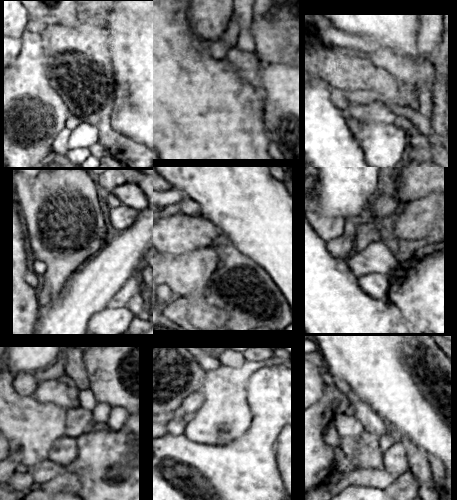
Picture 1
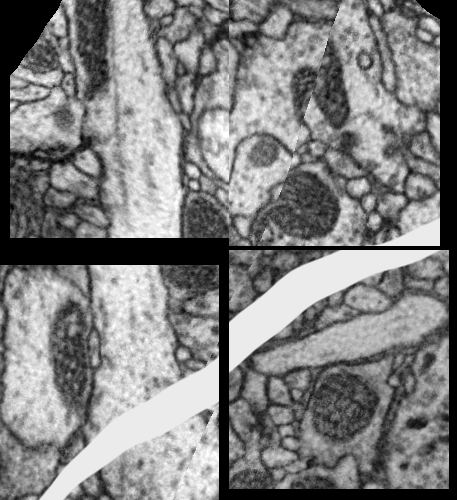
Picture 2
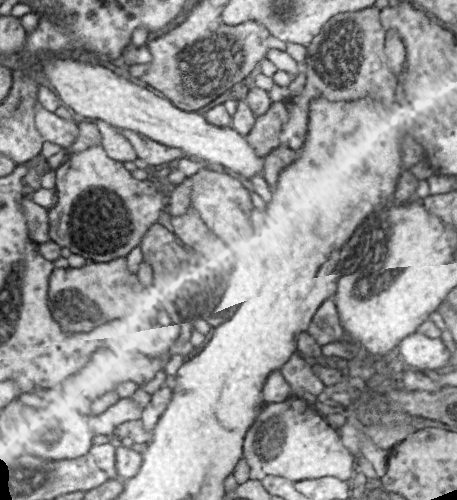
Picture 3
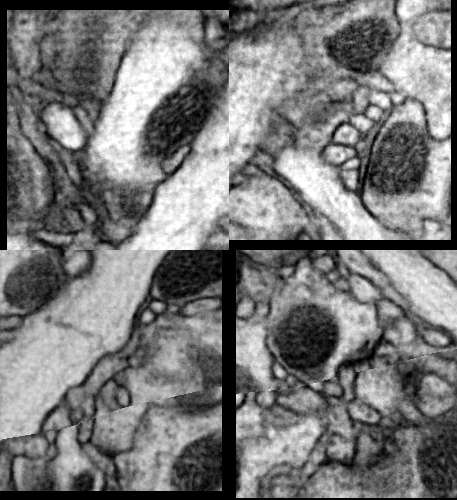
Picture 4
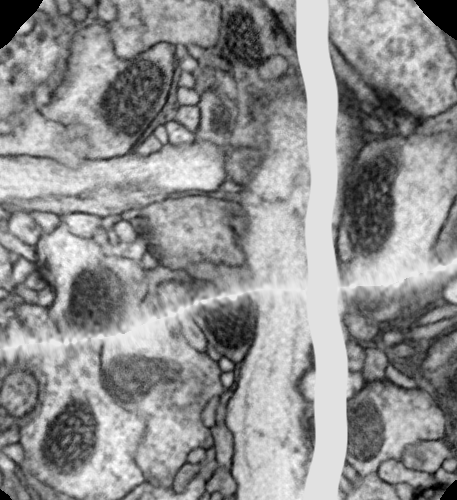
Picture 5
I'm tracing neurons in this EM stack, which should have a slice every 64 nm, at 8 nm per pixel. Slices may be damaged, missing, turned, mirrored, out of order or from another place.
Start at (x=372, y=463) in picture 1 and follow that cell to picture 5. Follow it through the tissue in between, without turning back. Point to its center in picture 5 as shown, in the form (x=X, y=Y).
(x=222, y=481)

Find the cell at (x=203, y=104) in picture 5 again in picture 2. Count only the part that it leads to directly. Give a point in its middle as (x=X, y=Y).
(x=254, y=386)

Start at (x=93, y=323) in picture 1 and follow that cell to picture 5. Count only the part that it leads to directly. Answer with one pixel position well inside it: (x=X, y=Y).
(x=83, y=226)

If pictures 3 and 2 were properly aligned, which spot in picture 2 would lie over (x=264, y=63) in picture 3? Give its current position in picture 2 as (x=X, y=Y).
(x=294, y=444)

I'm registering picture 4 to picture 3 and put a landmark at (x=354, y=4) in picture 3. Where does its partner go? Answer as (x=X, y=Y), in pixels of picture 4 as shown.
(x=403, y=10)

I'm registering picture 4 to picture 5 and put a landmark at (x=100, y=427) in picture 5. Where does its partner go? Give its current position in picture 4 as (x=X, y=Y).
(x=182, y=447)

